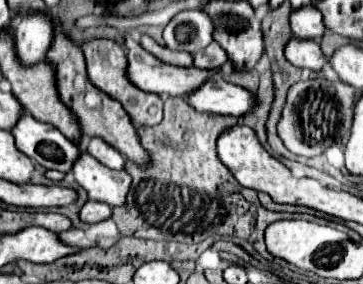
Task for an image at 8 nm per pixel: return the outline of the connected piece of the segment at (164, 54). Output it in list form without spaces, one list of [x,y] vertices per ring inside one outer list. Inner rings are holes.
[[[143,35],[141,37],[141,45],[151,53],[155,55],[157,59],[161,59],[163,63],[169,63],[169,65],[179,65],[179,67],[191,67],[191,59],[193,55],[191,53],[185,53],[185,51],[171,51],[169,47],[163,47],[159,43],[155,43],[151,37]]]

